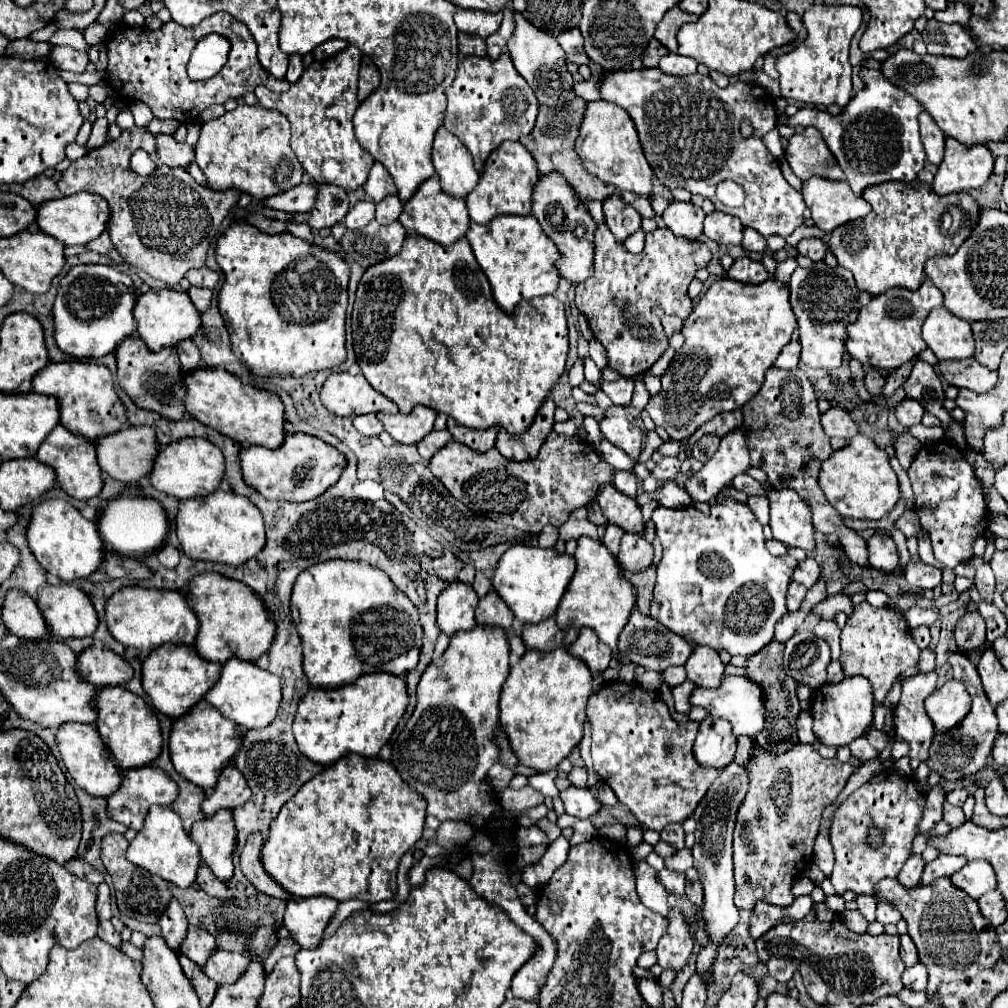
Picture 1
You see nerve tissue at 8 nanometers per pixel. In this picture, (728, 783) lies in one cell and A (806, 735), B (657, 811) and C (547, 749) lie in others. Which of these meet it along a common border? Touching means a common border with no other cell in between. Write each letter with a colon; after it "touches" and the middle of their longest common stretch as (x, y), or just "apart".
A: apart
B: touches (705, 793)
C: apart

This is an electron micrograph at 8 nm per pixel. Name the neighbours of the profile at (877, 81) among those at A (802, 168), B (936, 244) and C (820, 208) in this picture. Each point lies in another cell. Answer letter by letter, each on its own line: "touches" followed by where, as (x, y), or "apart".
A: touches (829, 149)
B: touches (889, 181)
C: touches (852, 189)

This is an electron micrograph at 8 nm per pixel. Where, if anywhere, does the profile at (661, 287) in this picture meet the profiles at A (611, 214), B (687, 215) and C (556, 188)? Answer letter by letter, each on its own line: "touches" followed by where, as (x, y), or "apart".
A: touches (612, 233)
B: touches (678, 236)
C: touches (593, 255)

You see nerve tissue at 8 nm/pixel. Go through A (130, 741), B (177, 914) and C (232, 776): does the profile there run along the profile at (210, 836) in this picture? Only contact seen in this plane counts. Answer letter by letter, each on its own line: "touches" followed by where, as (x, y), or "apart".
A: apart
B: apart
C: touches (217, 811)

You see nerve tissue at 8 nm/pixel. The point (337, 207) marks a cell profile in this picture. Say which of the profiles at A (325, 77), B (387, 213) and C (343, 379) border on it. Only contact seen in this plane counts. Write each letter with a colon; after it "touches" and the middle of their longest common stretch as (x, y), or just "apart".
A: touches (334, 185)
B: apart
C: apart

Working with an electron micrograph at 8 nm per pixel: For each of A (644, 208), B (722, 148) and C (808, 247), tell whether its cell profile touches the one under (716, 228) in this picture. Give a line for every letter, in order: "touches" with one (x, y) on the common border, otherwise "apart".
A: apart
B: touches (731, 215)
C: apart

